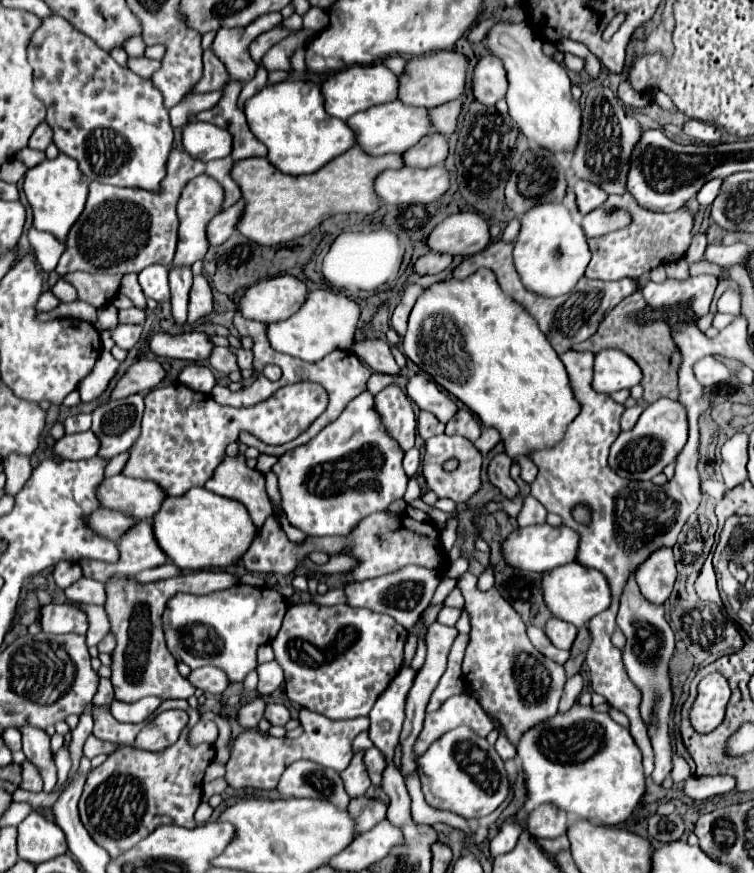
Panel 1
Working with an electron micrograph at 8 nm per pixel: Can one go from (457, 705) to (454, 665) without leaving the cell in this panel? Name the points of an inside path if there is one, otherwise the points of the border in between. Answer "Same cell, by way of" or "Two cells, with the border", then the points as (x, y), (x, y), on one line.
Two cells, with the border (427, 713), (436, 712), (452, 696), (463, 694)

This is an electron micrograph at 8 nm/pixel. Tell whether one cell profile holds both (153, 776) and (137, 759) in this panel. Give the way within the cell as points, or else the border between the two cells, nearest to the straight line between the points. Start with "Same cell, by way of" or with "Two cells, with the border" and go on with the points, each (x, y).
Same cell, by way of (150, 763)

